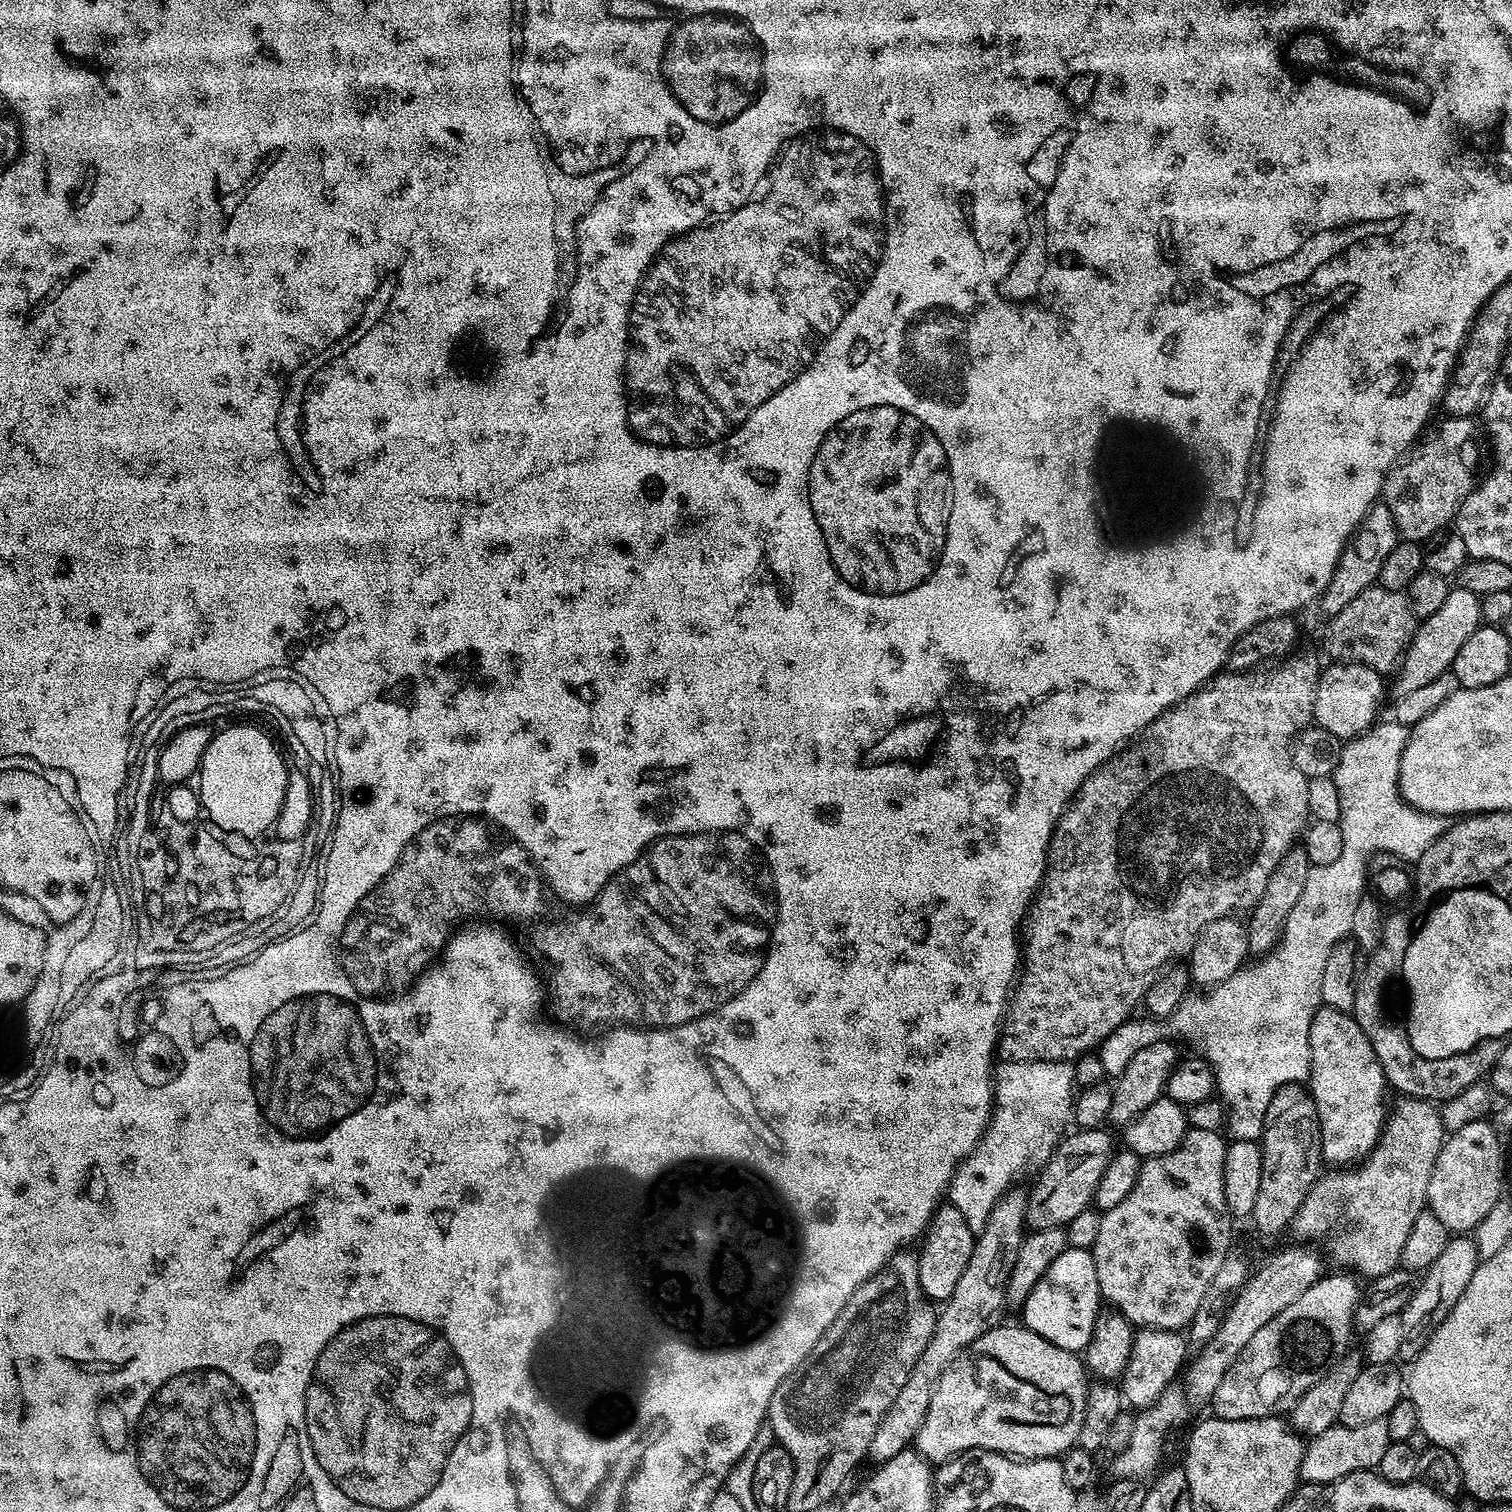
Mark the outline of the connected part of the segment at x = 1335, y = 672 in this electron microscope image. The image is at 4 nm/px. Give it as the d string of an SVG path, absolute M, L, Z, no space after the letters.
M1332 662L1321 671L1318 678L1318 690L1314 694L1315 727L1330 732L1342 742L1350 741L1365 734L1377 723L1376 711L1384 700L1385 677L1370 670L1370 666Z

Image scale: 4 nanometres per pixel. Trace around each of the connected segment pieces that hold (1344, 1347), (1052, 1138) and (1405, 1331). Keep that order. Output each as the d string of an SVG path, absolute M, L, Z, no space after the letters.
M1344 1272L1321 1276L1318 1282L1310 1285L1306 1294L1302 1294L1302 1298L1298 1298L1298 1302L1274 1314L1274 1318L1270 1318L1270 1322L1266 1322L1266 1326L1262 1326L1262 1330L1258 1330L1250 1342L1246 1342L1234 1366L1230 1366L1222 1382L1218 1382L1218 1390L1214 1390L1210 1401L1211 1411L1223 1420L1257 1420L1291 1413L1298 1398L1302 1398L1302 1394L1306 1394L1306 1390L1310 1390L1318 1378L1326 1375L1349 1352L1351 1344L1348 1343L1354 1337L1356 1304L1361 1295L1361 1285L1356 1285L1355 1278Z
M1006 1060L995 1065L994 1107L988 1129L975 1150L957 1166L946 1193L972 1232L979 1234L992 1207L1009 1189L1019 1185L1016 1183L1023 1176L1039 1173L1065 1135L1072 1118L1072 1104L1060 1104L1060 1068L1058 1060Z
M1464 1234L1453 1235L1446 1250L1442 1250L1442 1254L1438 1254L1436 1261L1425 1268L1419 1277L1410 1302L1399 1315L1402 1318L1402 1346L1399 1355L1401 1361L1415 1360L1426 1342L1430 1342L1436 1327L1446 1319L1450 1310L1454 1310L1458 1298L1462 1298L1462 1290L1470 1286L1470 1278L1474 1278L1474 1270L1481 1262L1482 1252L1476 1249L1474 1241L1468 1239L1472 1238Z

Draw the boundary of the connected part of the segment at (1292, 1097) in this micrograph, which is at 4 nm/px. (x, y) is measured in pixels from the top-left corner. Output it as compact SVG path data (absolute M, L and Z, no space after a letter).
M1298 1084L1279 1088L1266 1110L1262 1135L1258 1141L1262 1150L1262 1179L1250 1220L1256 1223L1262 1235L1280 1236L1287 1228L1293 1227L1306 1194L1322 1172L1319 1139L1320 1123L1316 1118L1316 1103L1309 1089Z

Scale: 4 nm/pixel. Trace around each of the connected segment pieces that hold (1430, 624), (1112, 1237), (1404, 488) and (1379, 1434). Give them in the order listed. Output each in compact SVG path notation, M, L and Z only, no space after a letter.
M1453 587L1440 609L1435 614L1430 614L1430 618L1417 623L1416 633L1404 653L1402 667L1398 672L1399 691L1418 690L1418 686L1426 686L1426 682L1438 678L1438 674L1449 671L1454 658L1458 658L1458 649L1466 642L1466 638L1470 638L1470 634L1474 634L1474 630L1481 626L1480 597L1465 588Z
M1189 1127L1182 1142L1170 1154L1147 1157L1140 1165L1134 1190L1100 1217L1098 1238L1090 1250L1094 1270L1098 1270L1100 1295L1108 1300L1133 1326L1157 1328L1160 1331L1180 1332L1187 1329L1194 1318L1194 1310L1202 1303L1202 1294L1214 1278L1222 1258L1233 1247L1232 1223L1234 1217L1226 1206L1224 1167L1228 1144L1223 1135L1214 1130Z
M1448 416L1436 428L1436 433L1423 442L1417 443L1397 463L1396 467L1384 479L1382 503L1394 514L1397 533L1408 542L1431 541L1437 534L1443 533L1444 527L1451 525L1456 518L1456 511L1464 499L1472 493L1478 483L1476 463L1480 460L1480 440L1476 437L1477 421L1470 416Z
M1374 1418L1374 1422L1365 1422L1362 1426L1346 1426L1337 1423L1330 1430L1311 1437L1305 1443L1304 1457L1300 1467L1300 1478L1306 1484L1329 1484L1346 1474L1379 1469L1382 1454L1386 1454L1388 1445L1393 1443L1385 1418Z

